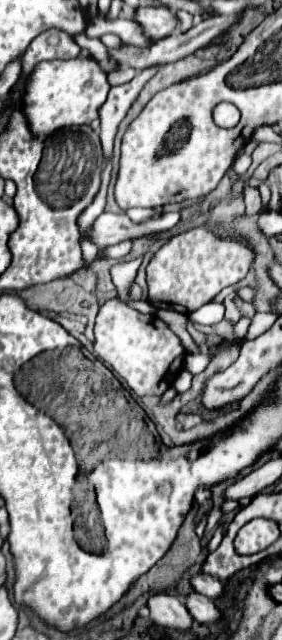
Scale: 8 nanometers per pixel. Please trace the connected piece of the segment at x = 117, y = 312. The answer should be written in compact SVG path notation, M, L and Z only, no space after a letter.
M108 300L96 316L94 356L113 371L135 396L160 396L178 376L186 350L180 338L156 316L144 316L122 300Z

